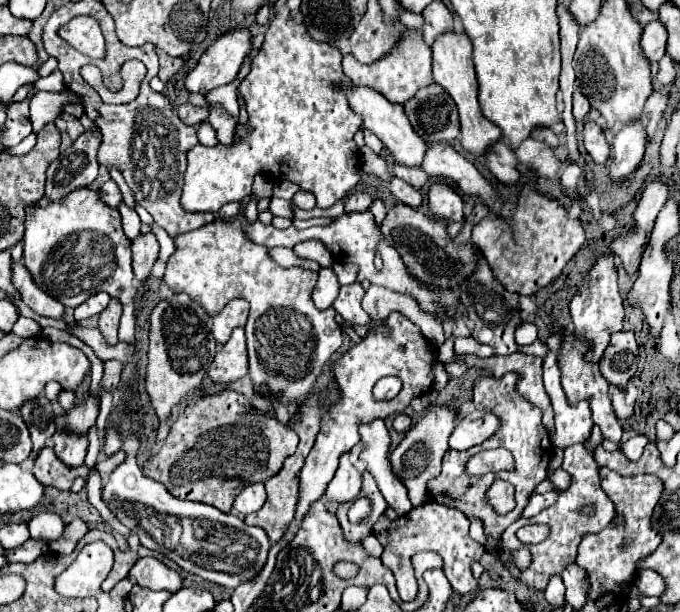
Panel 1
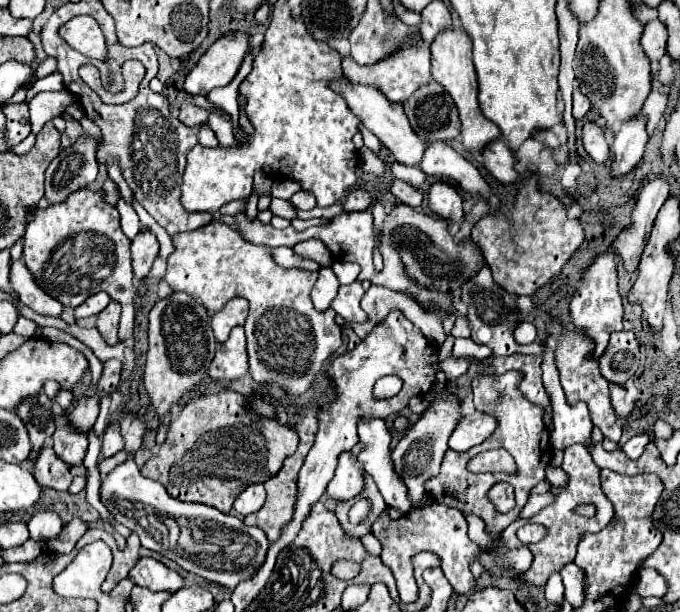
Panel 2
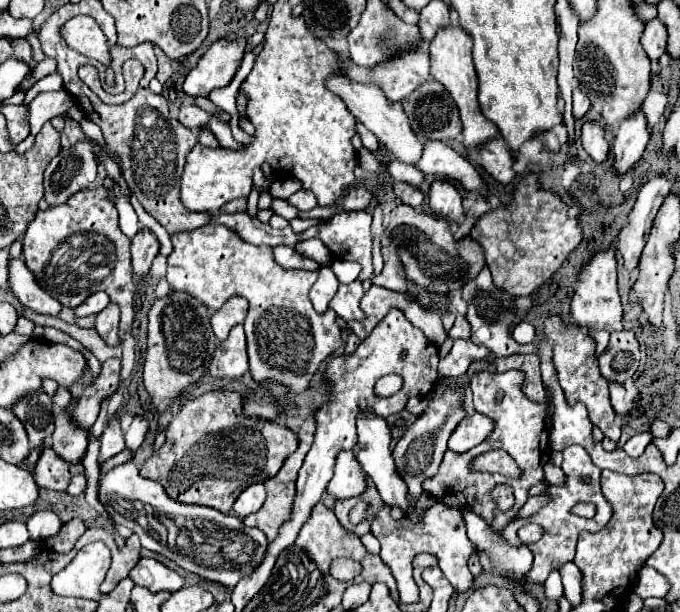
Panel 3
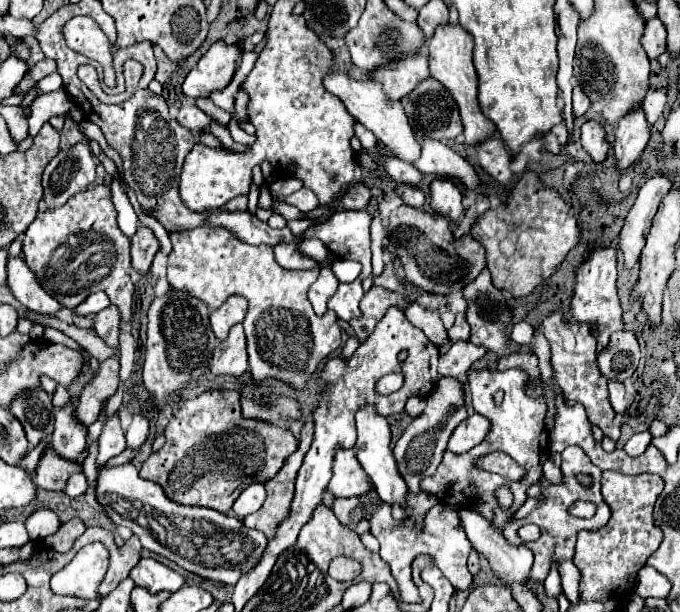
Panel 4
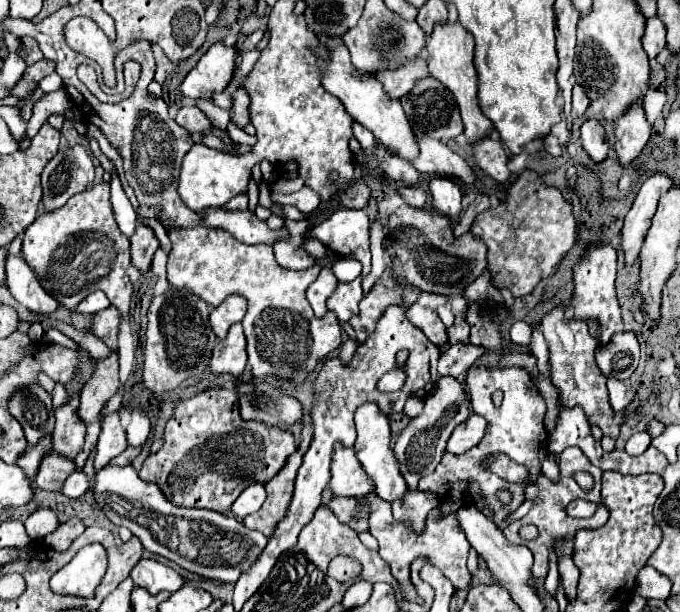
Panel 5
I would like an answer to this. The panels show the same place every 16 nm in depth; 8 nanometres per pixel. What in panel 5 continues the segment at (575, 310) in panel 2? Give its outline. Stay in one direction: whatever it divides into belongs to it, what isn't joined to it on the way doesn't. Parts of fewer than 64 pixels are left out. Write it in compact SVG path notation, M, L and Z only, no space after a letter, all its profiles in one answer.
M592 244L588 246L586 254L582 256L582 260L574 266L574 282L576 282L576 300L572 302L574 306L574 318L582 320L582 322L598 322L600 326L600 334L598 334L598 344L606 346L610 342L610 336L614 332L622 330L622 310L620 310L620 302L616 296L616 250L610 244Z

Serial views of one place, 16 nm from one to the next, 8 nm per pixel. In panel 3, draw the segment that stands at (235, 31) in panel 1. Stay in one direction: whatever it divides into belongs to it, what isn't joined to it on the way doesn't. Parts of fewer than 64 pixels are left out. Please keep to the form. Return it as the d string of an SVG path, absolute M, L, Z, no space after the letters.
M246 36L216 40L186 76L184 92L188 96L208 96L214 88L228 86L246 54L246 40Z

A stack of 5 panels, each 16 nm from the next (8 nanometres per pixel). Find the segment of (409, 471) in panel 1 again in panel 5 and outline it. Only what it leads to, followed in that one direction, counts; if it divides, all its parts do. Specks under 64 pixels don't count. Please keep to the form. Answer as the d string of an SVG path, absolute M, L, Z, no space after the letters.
M442 376L436 382L434 390L426 396L426 408L422 410L422 414L410 420L410 424L402 430L394 446L394 456L400 464L400 474L404 476L410 490L416 490L420 478L436 470L452 430L466 418L468 418L468 400L466 400L464 384L460 384L460 380L452 376Z

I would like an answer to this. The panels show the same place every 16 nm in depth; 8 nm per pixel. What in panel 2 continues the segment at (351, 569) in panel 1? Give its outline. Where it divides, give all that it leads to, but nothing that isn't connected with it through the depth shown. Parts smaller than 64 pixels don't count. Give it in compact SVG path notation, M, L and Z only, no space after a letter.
M337 560L332 566L332 573L340 579L350 580L360 572L360 565L351 560Z

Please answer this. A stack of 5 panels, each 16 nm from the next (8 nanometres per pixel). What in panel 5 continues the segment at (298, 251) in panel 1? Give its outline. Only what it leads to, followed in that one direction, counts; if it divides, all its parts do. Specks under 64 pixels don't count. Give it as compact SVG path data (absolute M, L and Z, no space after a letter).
M316 238L306 239L303 244L303 248L316 260L327 257L326 246Z

